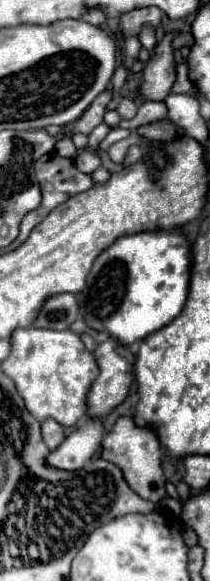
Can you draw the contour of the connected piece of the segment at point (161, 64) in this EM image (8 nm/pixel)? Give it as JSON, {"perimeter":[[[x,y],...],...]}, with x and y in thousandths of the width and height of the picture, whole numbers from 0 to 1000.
{"perimeter":[[[800,55],[762,76],[733,83],[724,100],[686,114],[686,145],[676,169],[686,172],[781,172],[810,162],[810,151],[838,134],[838,107],[819,69],[848,55]]]}

